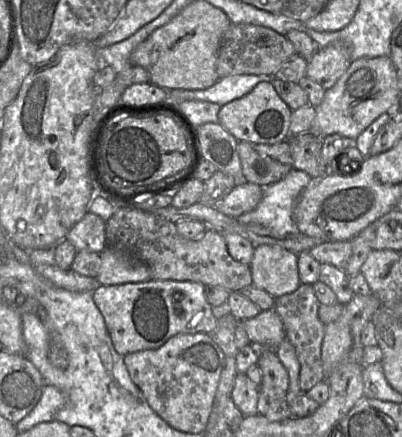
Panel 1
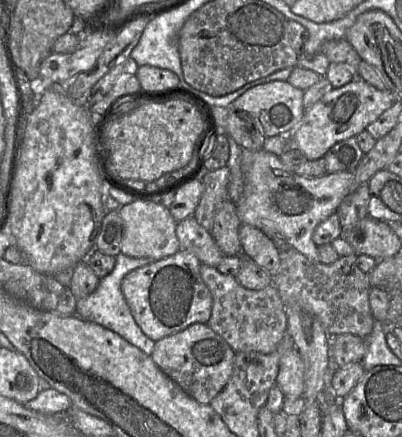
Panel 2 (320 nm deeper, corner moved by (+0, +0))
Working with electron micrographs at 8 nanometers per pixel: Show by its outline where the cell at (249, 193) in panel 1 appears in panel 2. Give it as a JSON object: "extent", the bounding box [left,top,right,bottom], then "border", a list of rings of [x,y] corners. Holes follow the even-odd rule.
{"extent":[121,250,212,341],"border":[[[188,250],[153,261],[127,273],[121,290],[131,313],[146,336],[158,341],[194,323],[207,324],[212,313],[212,295],[201,276],[201,262]]]}

